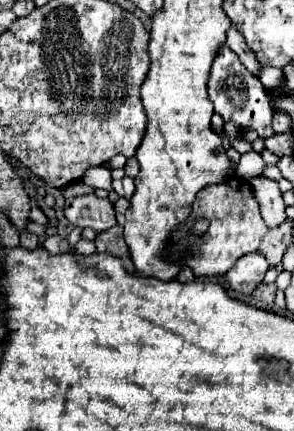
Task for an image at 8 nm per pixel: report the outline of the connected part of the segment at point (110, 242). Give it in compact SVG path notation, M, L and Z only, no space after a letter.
M114 226L114 228L106 230L106 232L100 232L96 236L94 244L96 244L96 252L106 252L106 254L112 254L112 256L120 258L122 264L124 264L124 270L128 274L134 274L136 272L134 270L134 264L130 260L128 246L126 246L126 242L122 238L122 226Z

